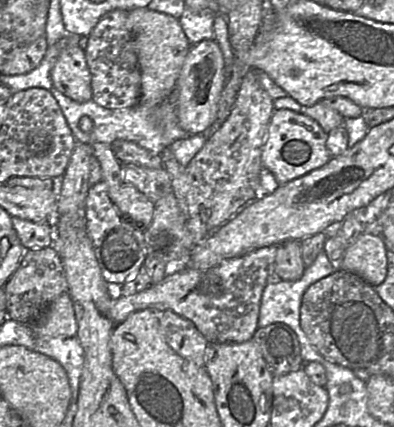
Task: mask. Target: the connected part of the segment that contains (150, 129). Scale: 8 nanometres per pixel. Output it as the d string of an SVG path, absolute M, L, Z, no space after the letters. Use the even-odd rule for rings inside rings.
M54 87L49 92L58 103L77 143L92 145L97 142L111 146L115 140L121 139L135 142L153 155L160 155L174 142L184 139L189 135L195 135L189 134L179 127L175 107L177 96L175 90L168 100L157 107L147 107L143 104L143 100L139 99L138 103L134 106L118 109L104 108L93 100L84 103L76 102ZM84 116L89 117L93 121L94 127L91 133L84 133L79 127L78 122Z

